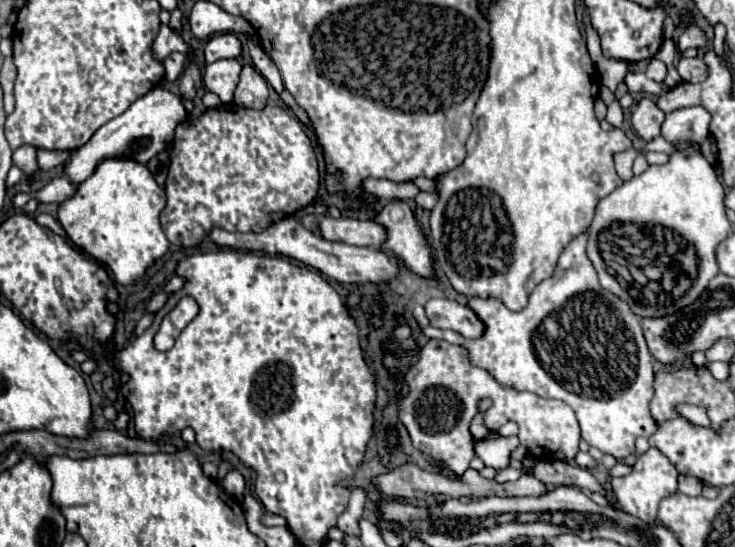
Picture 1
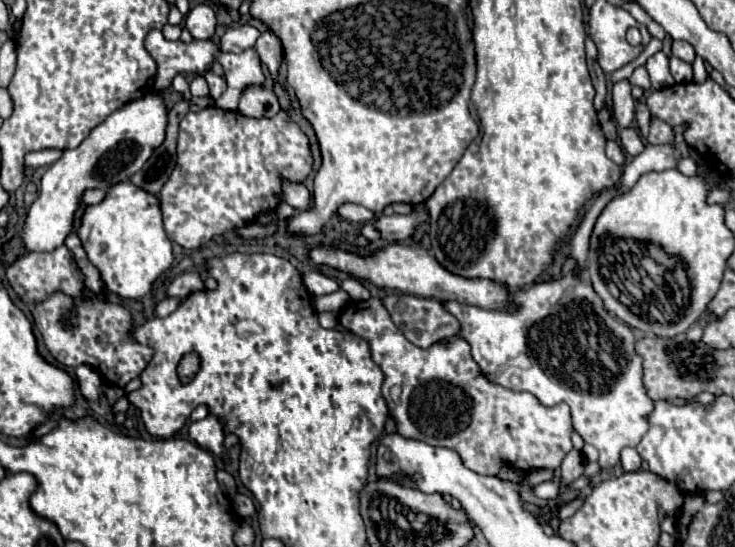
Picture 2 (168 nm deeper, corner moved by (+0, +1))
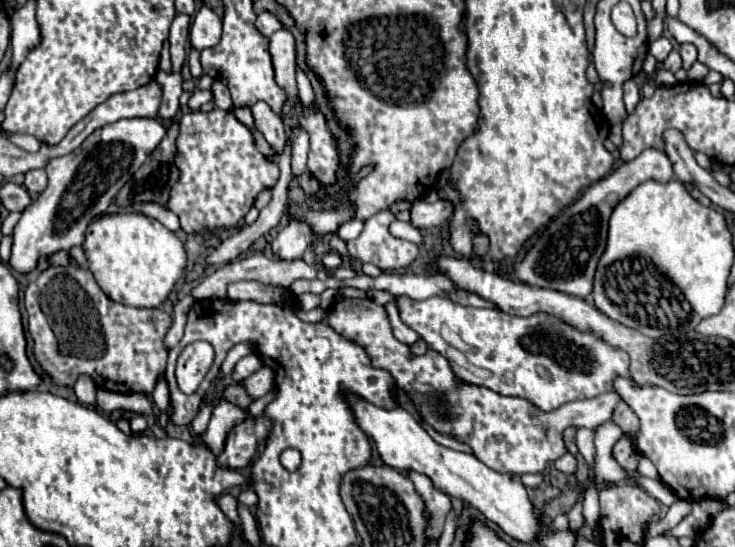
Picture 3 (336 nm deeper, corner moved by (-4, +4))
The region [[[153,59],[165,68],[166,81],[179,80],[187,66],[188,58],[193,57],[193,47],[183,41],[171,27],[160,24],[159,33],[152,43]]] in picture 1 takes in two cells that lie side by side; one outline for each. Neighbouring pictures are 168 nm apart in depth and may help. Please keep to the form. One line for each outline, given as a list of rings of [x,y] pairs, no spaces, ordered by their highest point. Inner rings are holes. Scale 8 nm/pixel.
[[[160,24],[159,33],[152,43],[152,55],[153,59],[163,64],[167,57],[171,56],[172,53],[181,53],[184,56],[191,58],[193,57],[193,47],[187,45],[183,41],[181,34],[177,34],[171,27]]]
[[[172,53],[171,56],[165,59],[165,62],[162,64],[165,68],[166,81],[175,81],[179,80],[184,72],[184,68],[187,66],[188,57],[184,56],[181,53]]]

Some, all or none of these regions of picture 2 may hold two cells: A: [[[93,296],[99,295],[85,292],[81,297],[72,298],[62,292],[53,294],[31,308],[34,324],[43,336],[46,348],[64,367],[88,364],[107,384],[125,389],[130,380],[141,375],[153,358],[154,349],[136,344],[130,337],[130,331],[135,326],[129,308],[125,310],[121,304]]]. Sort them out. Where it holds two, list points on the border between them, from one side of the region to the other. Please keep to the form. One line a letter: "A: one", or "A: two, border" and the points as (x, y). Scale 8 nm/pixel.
A: one

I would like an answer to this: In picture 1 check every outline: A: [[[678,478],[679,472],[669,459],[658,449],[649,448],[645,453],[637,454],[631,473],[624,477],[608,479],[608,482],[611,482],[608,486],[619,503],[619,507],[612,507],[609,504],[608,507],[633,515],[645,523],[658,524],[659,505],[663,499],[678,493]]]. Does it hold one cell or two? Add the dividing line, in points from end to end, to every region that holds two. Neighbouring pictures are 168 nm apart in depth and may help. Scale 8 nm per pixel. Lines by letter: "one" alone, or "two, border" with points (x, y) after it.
A: one

